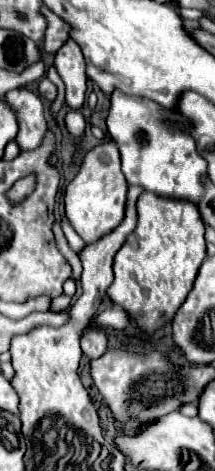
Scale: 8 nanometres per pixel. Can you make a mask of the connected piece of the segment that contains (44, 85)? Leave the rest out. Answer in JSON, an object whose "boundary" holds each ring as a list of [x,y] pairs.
{"boundary":[[[41,78],[41,82],[39,82],[39,86],[37,86],[37,92],[45,98],[45,100],[55,100],[55,96],[57,96],[57,88],[47,80],[47,78]]]}

